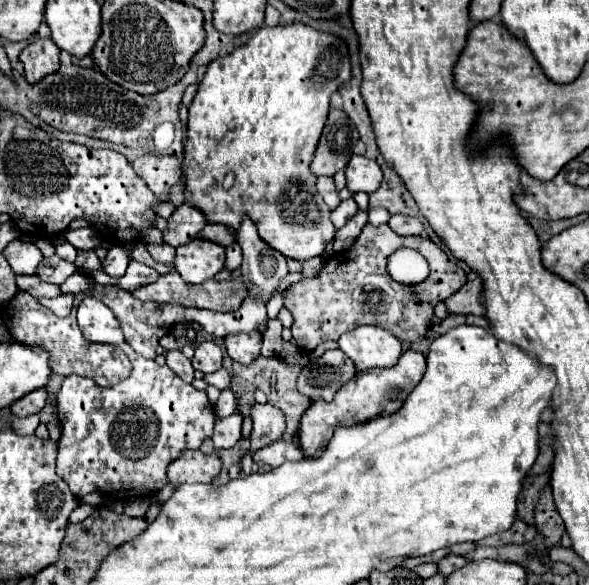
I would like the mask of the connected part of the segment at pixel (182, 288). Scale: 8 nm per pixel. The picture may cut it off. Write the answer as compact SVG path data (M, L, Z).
M170 270L168 274L160 276L154 284L140 288L136 292L132 292L136 298L140 300L150 300L150 302L158 302L158 304L170 304L176 302L180 306L186 308L206 308L206 310L214 310L214 312L234 312L236 308L240 308L244 296L248 296L248 288L244 284L242 278L234 278L234 280L226 280L226 282L218 282L218 280L208 280L202 282L198 286L190 286L188 282L184 282L180 278L180 274L176 270Z

